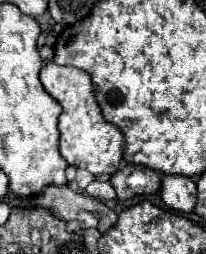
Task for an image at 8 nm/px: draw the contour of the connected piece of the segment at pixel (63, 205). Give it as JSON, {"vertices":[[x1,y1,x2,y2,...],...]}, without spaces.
{"vertices":[[47,186,39,196,31,200,43,208,49,208,51,212,55,212,59,218,67,222,77,220,79,212,97,212,99,222,101,222,97,230,101,234,105,234,107,228,115,226,115,220,117,220,117,214,105,202,77,194,69,186]]}

